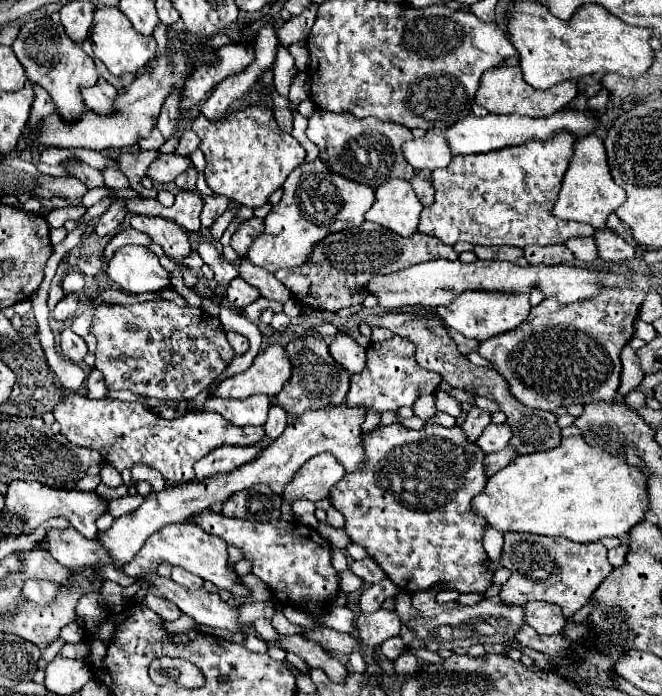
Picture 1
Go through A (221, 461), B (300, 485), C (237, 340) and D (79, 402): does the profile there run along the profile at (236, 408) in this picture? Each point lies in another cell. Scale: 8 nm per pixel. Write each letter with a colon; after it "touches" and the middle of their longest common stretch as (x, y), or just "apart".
A: apart
B: apart
C: apart
D: touches (230, 421)

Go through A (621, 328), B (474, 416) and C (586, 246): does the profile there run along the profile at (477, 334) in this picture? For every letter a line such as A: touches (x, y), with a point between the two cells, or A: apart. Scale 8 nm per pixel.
A: touches (510, 330)
B: apart
C: apart

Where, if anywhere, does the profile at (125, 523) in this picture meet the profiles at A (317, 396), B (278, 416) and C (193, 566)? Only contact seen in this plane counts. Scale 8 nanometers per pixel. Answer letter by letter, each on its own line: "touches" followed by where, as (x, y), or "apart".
A: touches (320, 408)
B: touches (281, 433)
C: touches (153, 533)

